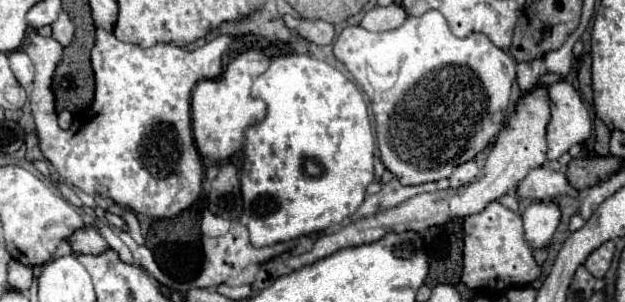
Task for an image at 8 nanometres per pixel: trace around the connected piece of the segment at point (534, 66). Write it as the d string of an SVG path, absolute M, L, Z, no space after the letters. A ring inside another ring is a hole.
M532 59L532 61L518 63L518 85L520 85L520 89L530 91L536 85L542 71L544 71L542 59Z

